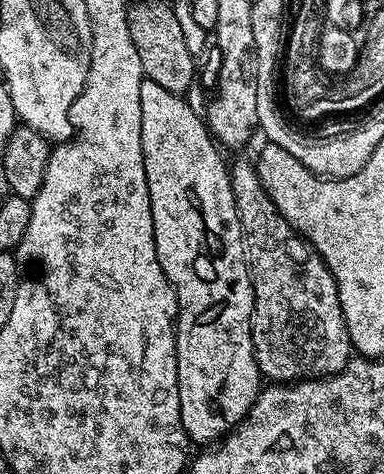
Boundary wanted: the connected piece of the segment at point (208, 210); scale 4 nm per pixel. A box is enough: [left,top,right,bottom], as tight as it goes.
[140,79,262,446]

